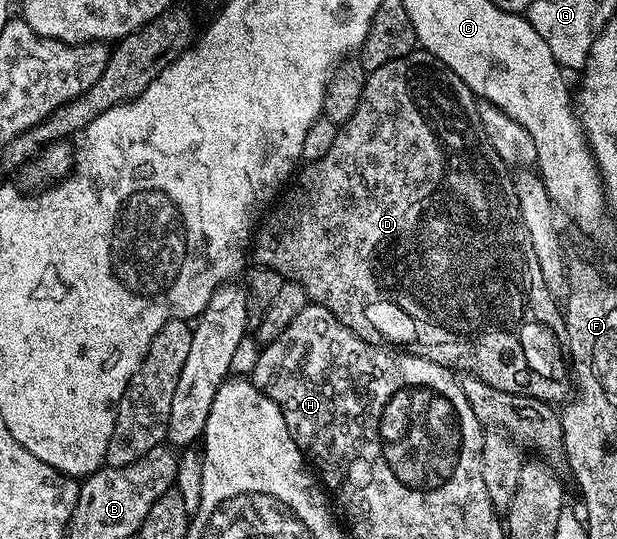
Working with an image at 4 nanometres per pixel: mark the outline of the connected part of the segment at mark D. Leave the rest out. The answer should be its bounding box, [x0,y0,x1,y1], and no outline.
[254,50,570,405]

